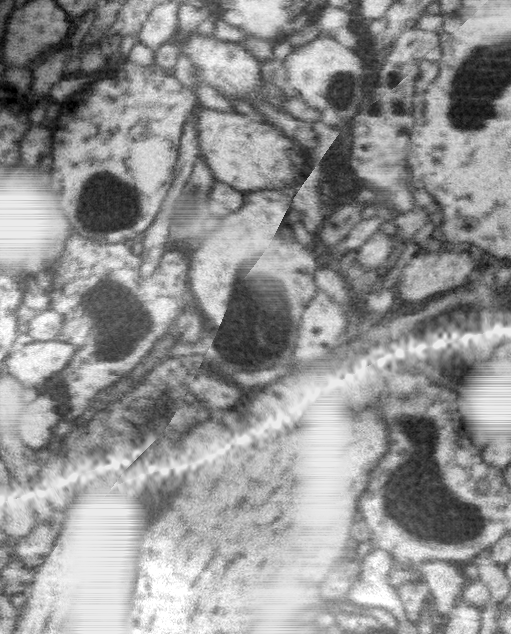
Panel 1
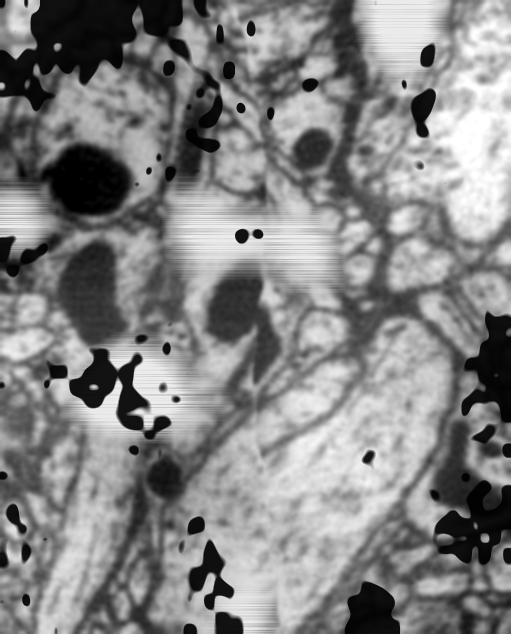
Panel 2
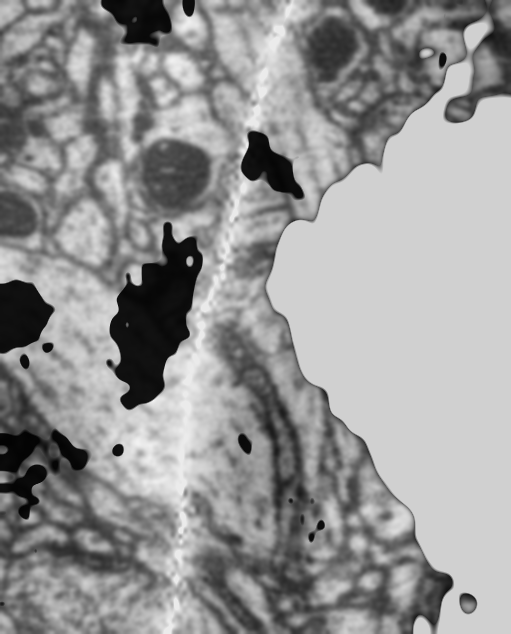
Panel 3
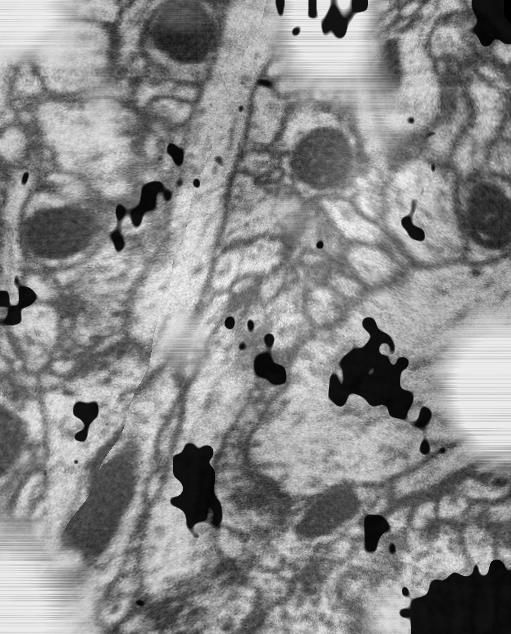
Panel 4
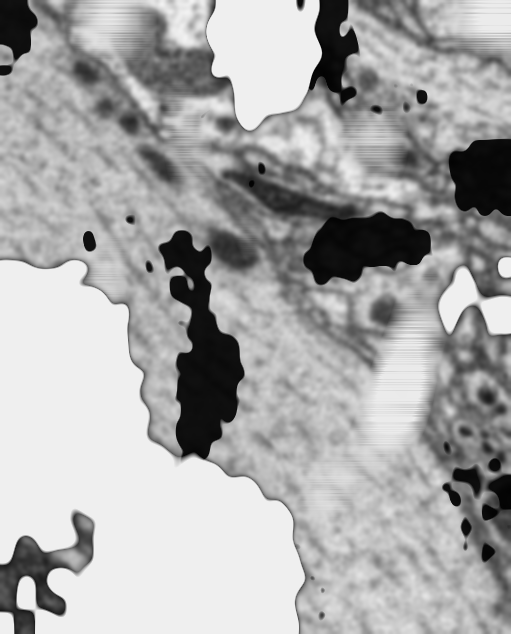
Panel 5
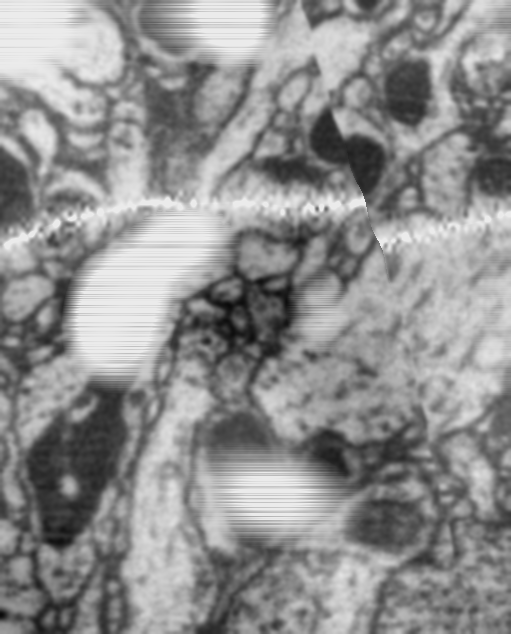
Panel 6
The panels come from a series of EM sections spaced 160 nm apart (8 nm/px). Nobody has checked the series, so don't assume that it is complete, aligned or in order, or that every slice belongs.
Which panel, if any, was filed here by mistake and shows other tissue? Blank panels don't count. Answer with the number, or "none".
5

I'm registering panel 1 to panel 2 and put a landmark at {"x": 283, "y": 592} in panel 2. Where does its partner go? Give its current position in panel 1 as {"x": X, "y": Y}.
{"x": 260, "y": 570}

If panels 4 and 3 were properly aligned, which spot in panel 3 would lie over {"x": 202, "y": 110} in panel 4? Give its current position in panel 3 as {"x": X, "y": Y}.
{"x": 325, "y": 111}

